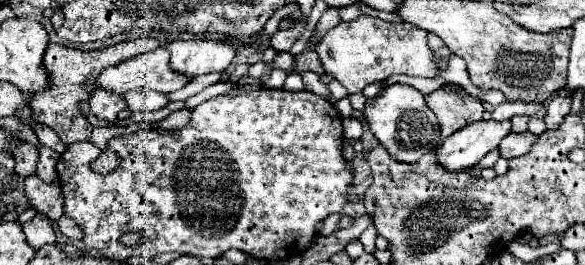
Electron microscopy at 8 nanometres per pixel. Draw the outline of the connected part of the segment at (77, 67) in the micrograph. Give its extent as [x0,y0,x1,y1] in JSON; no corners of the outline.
[31,37,167,149]

